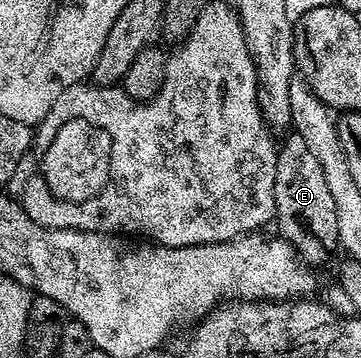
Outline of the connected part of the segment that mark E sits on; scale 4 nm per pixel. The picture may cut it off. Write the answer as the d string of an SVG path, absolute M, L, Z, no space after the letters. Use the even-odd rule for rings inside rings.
M290 134L285 141L282 139L277 150L275 206L276 231L281 239L288 240L298 256L306 261L325 260L333 251L338 251L338 215L330 187L327 186L318 158L315 158L303 138L296 134Z

